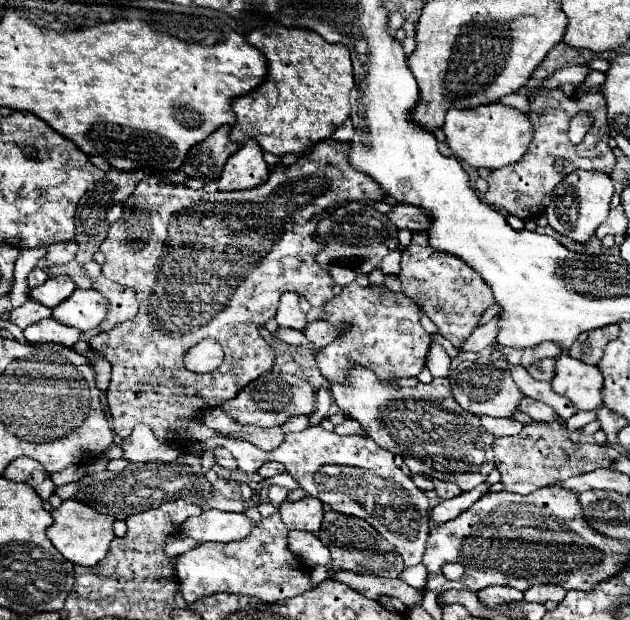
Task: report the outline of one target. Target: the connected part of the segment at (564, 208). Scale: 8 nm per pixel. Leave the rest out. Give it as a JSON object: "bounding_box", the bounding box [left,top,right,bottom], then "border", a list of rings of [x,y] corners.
{"bounding_box":[546,171,614,245],"border":[[[574,171],[566,175],[558,187],[552,191],[552,203],[546,209],[548,225],[560,235],[586,245],[600,223],[606,221],[610,213],[610,199],[614,195],[614,183],[608,175],[598,171]]]}

